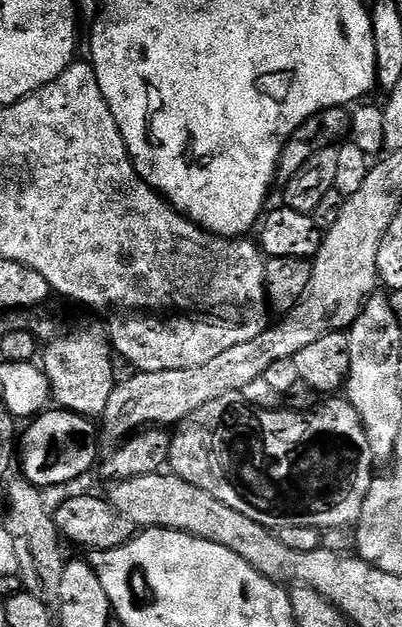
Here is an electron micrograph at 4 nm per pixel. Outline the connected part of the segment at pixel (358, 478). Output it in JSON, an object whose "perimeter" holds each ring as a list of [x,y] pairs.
{"perimeter":[[[231,394],[228,396],[220,396],[218,398],[212,398],[210,402],[204,404],[204,406],[200,406],[198,410],[192,410],[190,414],[186,418],[182,420],[182,423],[177,425],[173,429],[171,438],[170,438],[170,459],[168,461],[168,468],[173,475],[179,476],[180,478],[184,478],[184,482],[192,482],[192,486],[200,486],[200,490],[205,490],[207,494],[212,494],[212,498],[217,498],[220,502],[224,502],[224,506],[232,506],[232,510],[236,510],[239,514],[244,514],[248,518],[252,518],[252,522],[260,522],[260,526],[264,526],[265,528],[271,530],[277,530],[279,528],[283,528],[284,526],[308,526],[309,528],[317,528],[319,530],[346,530],[350,527],[357,525],[358,516],[362,512],[362,503],[364,502],[364,498],[368,494],[368,490],[370,489],[370,481],[372,479],[372,471],[370,472],[370,464],[372,465],[372,457],[370,455],[370,447],[368,446],[368,440],[366,435],[364,434],[364,426],[360,422],[360,414],[356,414],[356,410],[353,406],[350,405],[349,400],[345,398],[339,398],[339,400],[334,400],[338,398],[326,398],[322,405],[319,406],[315,412],[310,412],[305,416],[304,413],[300,412],[302,410],[294,410],[298,412],[282,412],[283,410],[275,410],[273,408],[256,408],[253,404],[246,403],[245,400],[242,399],[241,395]]]}

